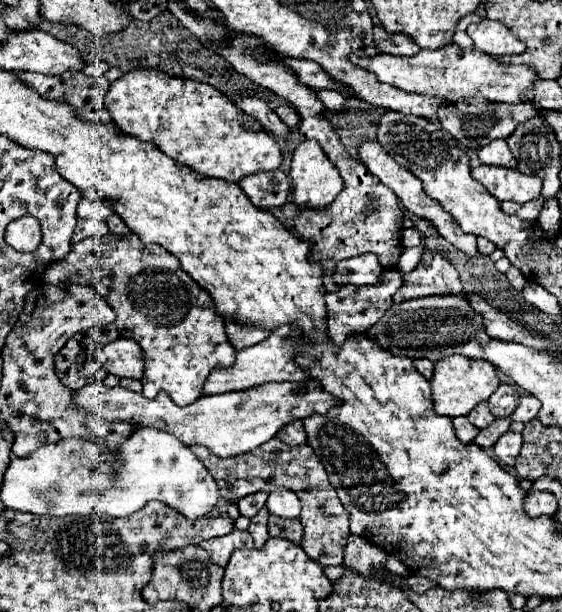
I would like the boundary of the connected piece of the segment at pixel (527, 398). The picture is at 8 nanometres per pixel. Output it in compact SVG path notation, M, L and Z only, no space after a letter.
M525 394L525 396L521 396L519 406L517 406L515 412L511 414L511 420L515 420L515 422L523 422L523 424L525 424L525 422L537 418L539 408L541 408L539 400L535 400L531 394Z

